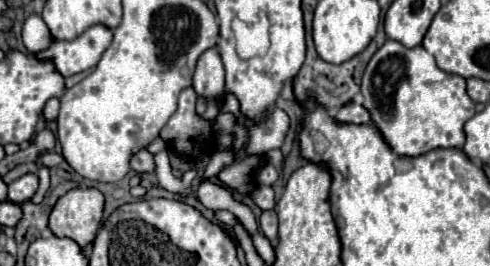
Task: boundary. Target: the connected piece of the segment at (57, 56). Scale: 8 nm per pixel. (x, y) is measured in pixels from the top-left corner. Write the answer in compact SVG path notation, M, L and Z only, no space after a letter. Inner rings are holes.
M92 25L72 41L54 39L46 51L38 53L38 57L54 61L56 69L64 77L70 77L94 67L108 49L108 43L112 43L112 31L104 25Z

